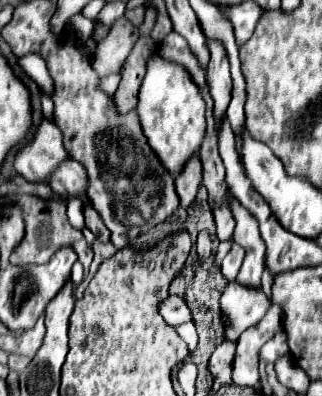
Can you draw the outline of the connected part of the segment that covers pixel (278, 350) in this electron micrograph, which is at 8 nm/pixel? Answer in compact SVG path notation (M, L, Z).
M282 334L282 342L278 342L278 344L264 344L264 348L260 352L260 358L266 360L268 364L272 364L286 352L288 352L288 344L286 344L286 336Z

